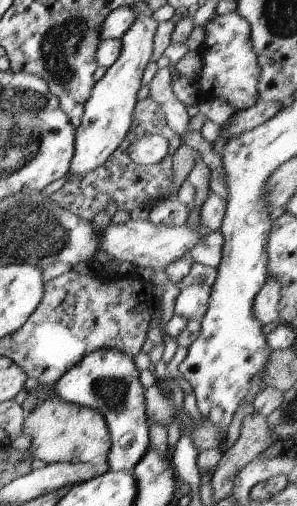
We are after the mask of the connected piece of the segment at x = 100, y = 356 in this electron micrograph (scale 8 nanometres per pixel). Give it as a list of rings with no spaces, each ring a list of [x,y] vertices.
[[[99,348],[83,356],[79,364],[69,368],[53,385],[54,394],[63,402],[91,408],[103,416],[111,442],[106,464],[112,472],[132,471],[149,448],[144,388],[139,383],[138,374],[133,359],[123,352]]]

